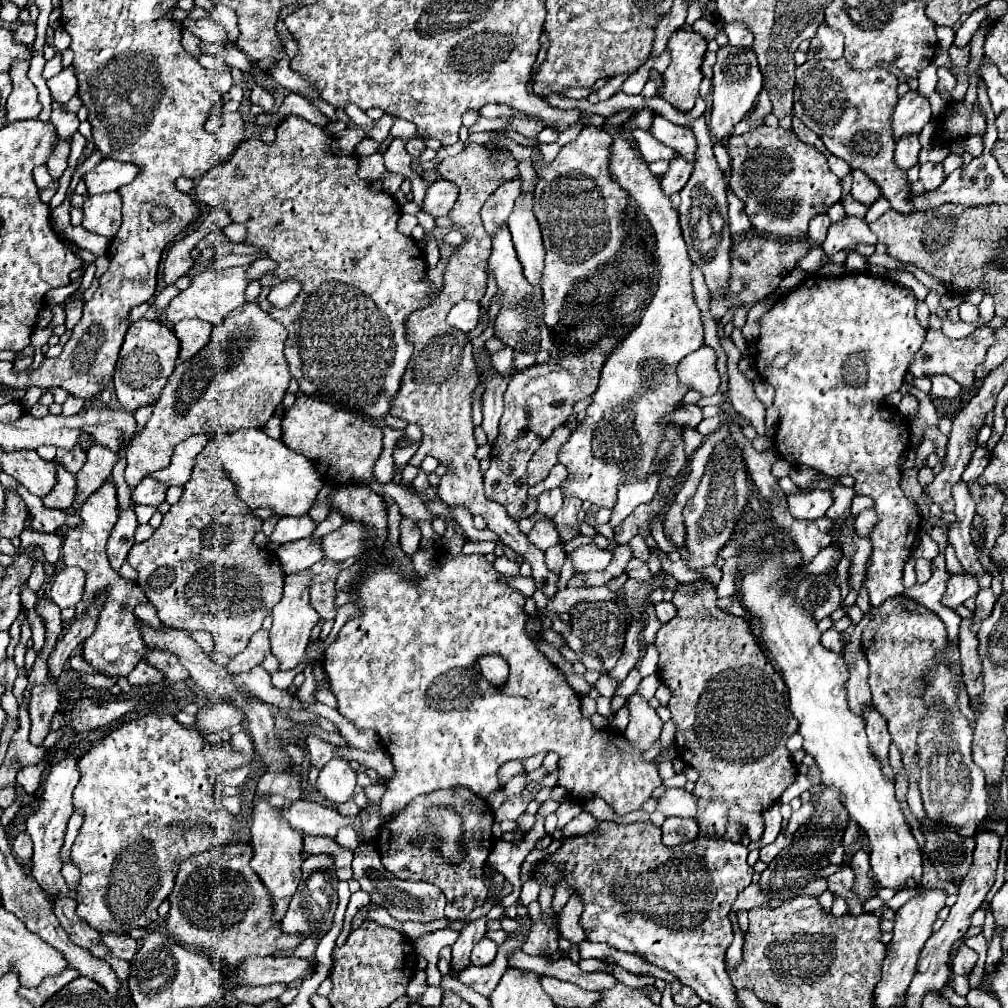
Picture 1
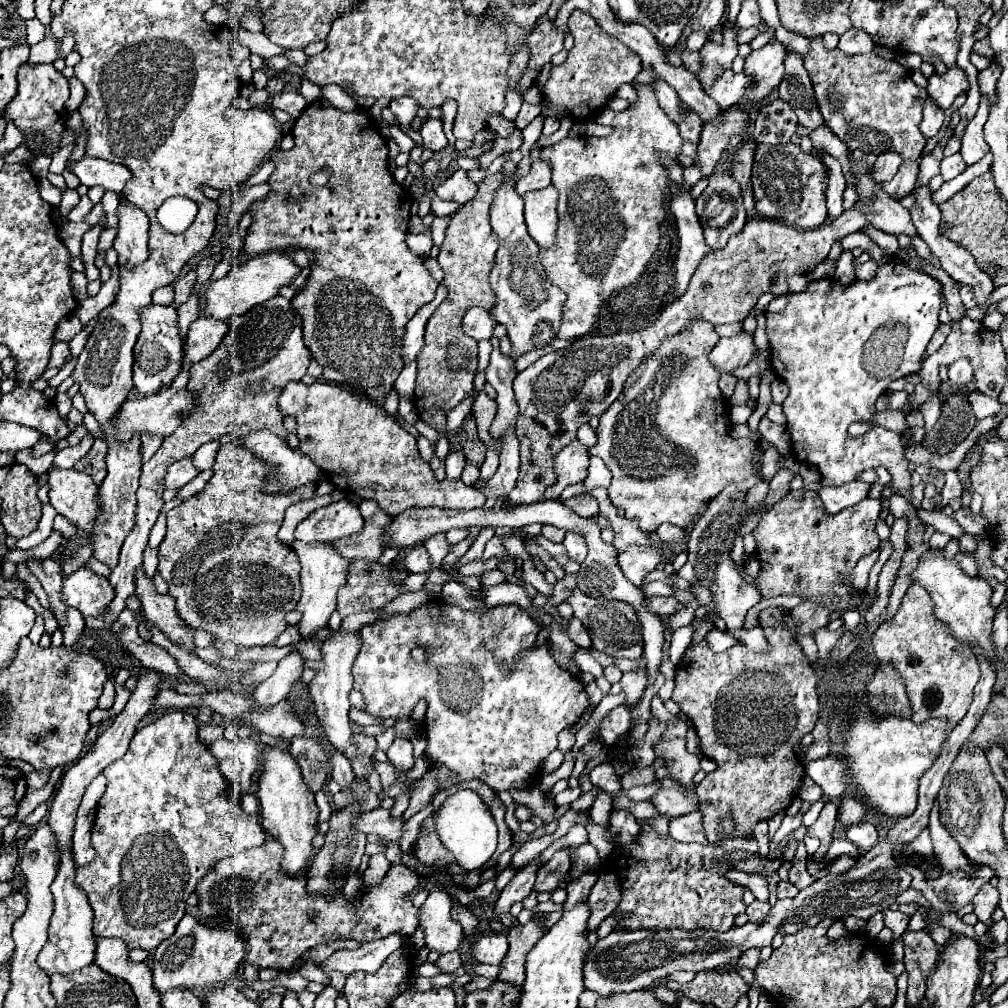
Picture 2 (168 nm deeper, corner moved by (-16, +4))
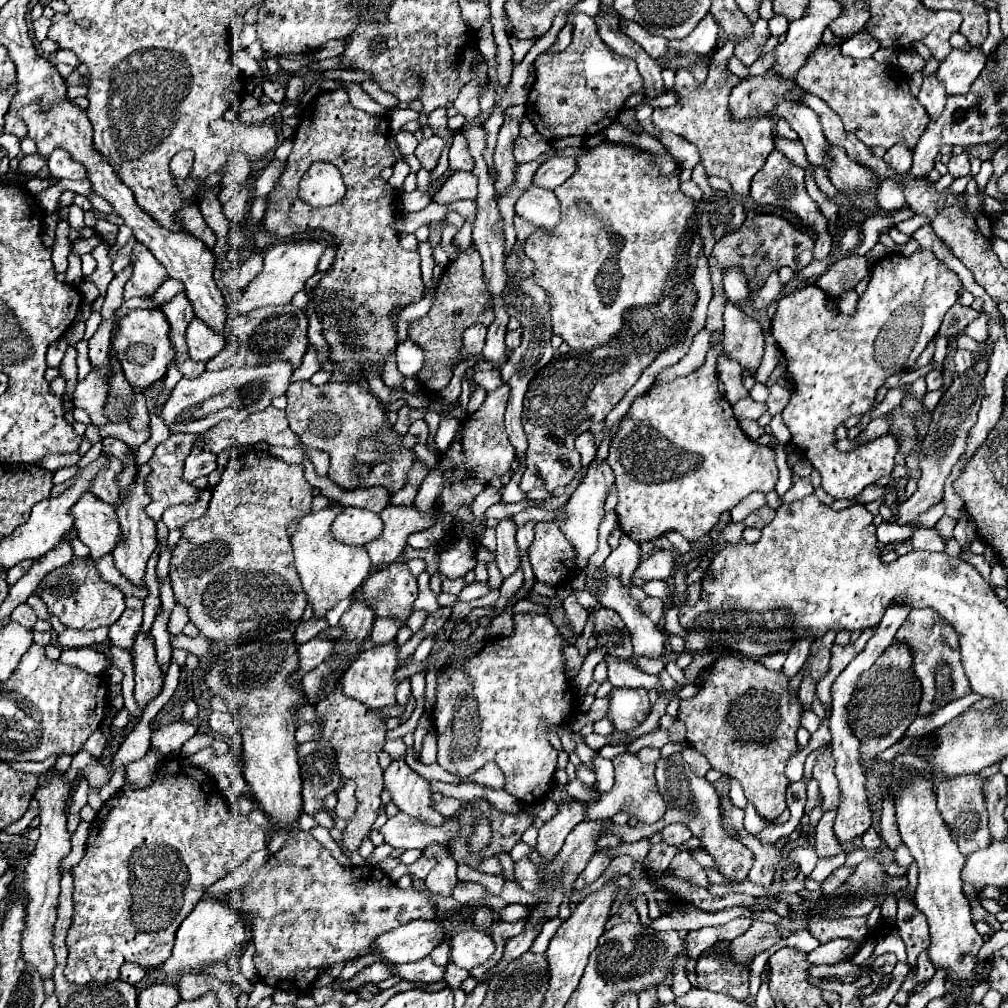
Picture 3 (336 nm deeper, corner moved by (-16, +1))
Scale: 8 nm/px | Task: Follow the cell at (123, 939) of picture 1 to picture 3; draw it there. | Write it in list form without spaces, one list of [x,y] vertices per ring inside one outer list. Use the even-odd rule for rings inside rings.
[[[124,963],[122,967],[120,967],[120,981],[126,981],[126,983],[130,983],[130,985],[136,985],[136,983],[140,983],[142,981],[142,977],[146,975],[146,969],[144,967],[140,967],[140,965],[136,965],[136,963]]]

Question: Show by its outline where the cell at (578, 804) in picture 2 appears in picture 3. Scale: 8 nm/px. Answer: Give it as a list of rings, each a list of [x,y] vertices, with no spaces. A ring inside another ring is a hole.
[[[660,729],[660,731],[656,731],[656,733],[648,733],[631,742],[627,752],[636,754],[644,747],[656,747],[656,749],[662,749],[668,741],[670,741],[668,731]]]

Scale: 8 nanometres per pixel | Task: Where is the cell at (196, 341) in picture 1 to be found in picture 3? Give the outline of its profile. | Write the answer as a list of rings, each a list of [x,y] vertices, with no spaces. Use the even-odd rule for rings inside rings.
[[[196,317],[190,321],[186,329],[186,343],[188,343],[188,355],[194,361],[210,361],[224,347],[224,339],[220,339],[214,331],[210,331],[208,325],[200,323],[200,319]]]

